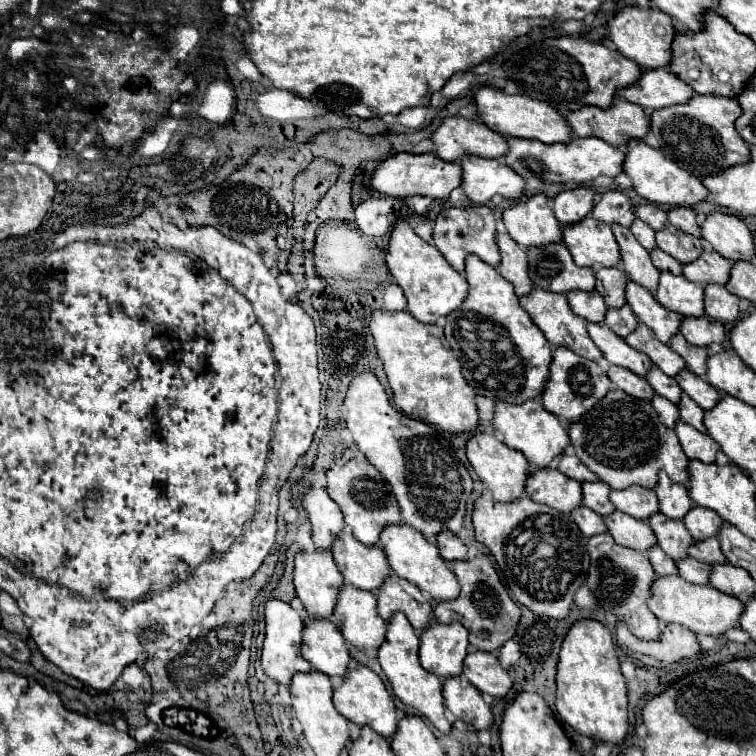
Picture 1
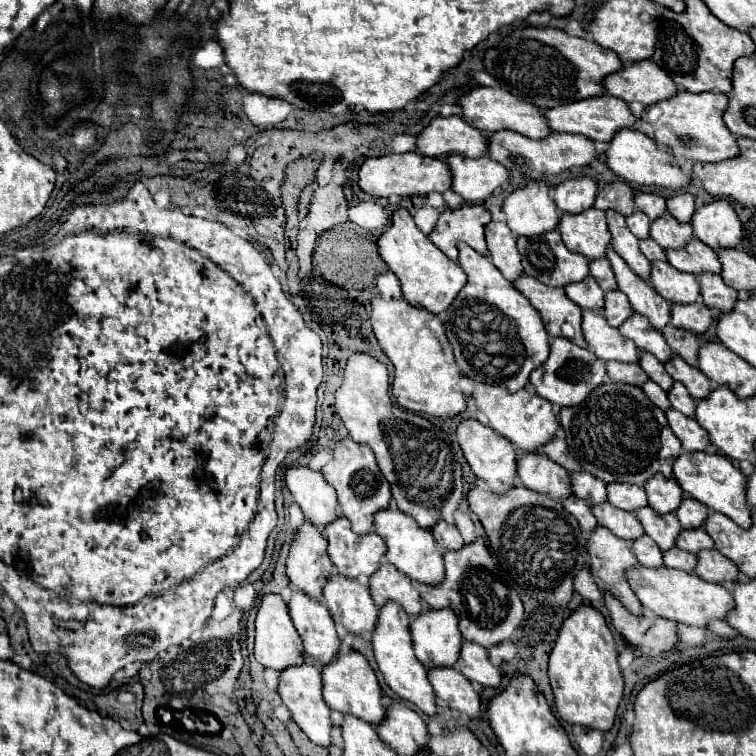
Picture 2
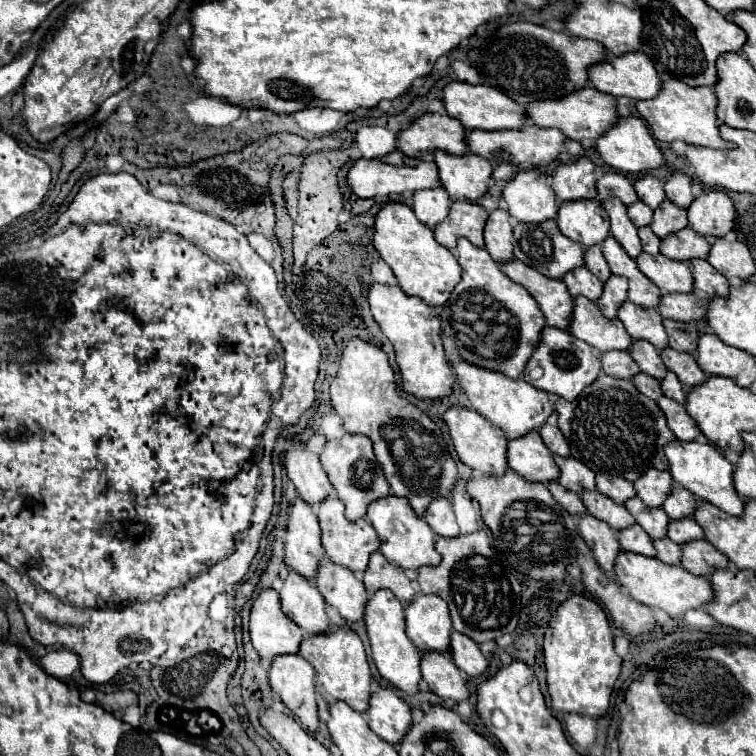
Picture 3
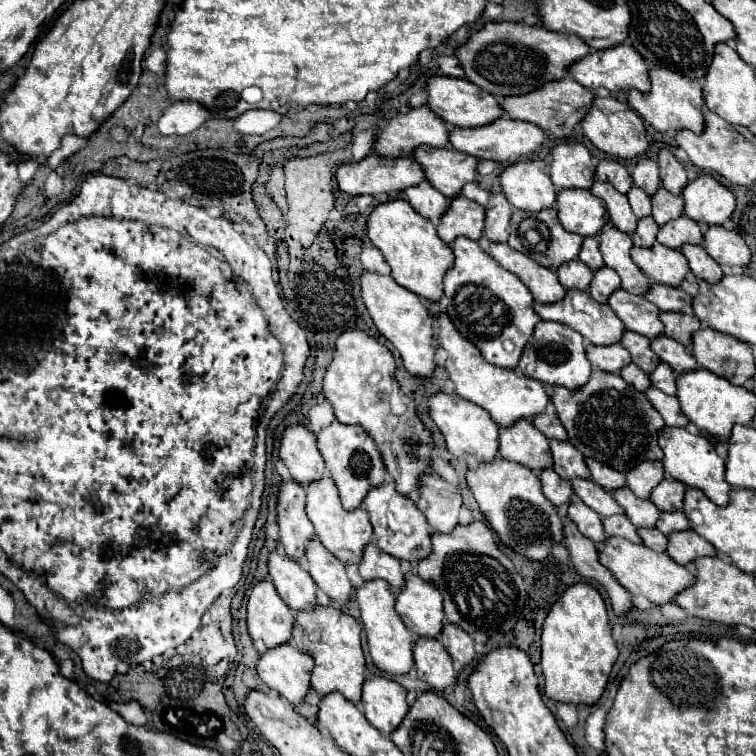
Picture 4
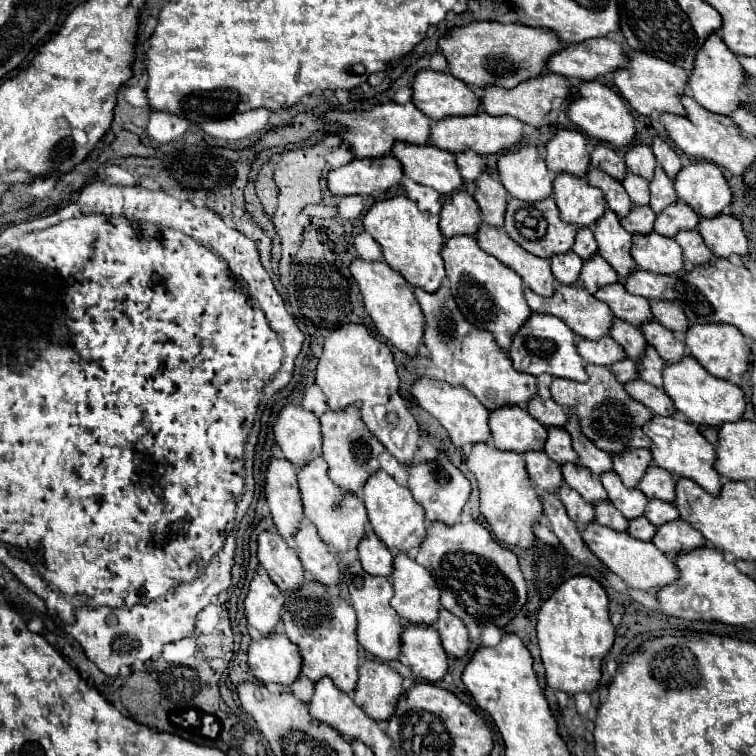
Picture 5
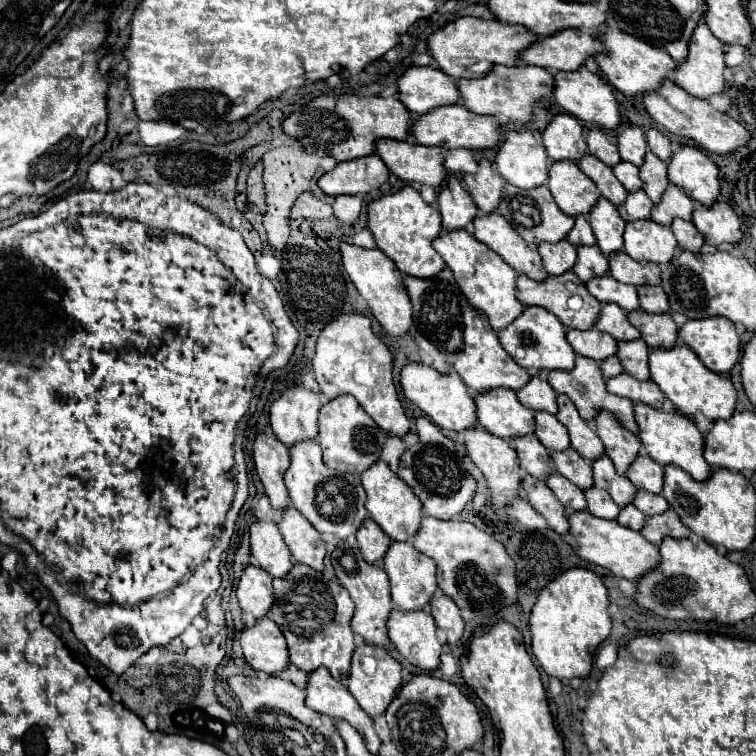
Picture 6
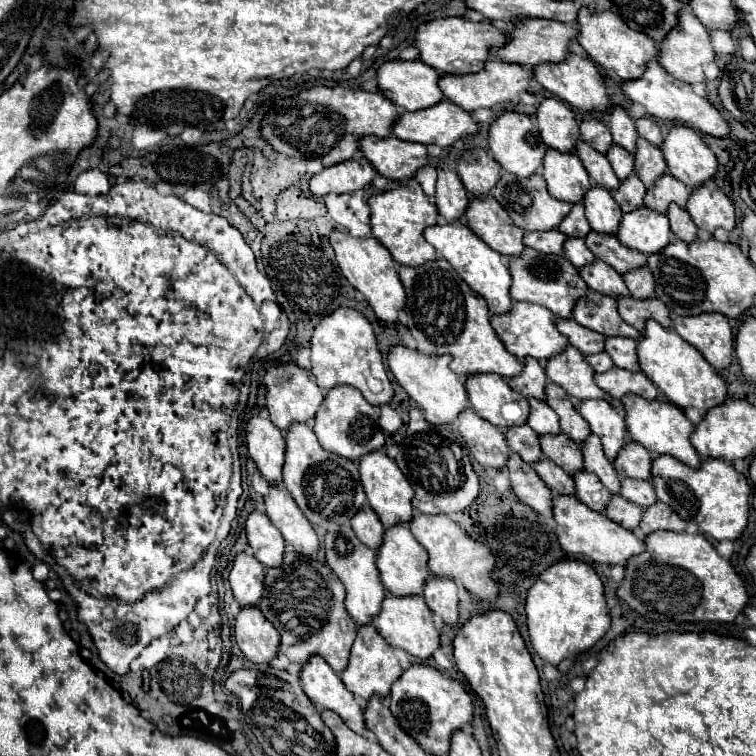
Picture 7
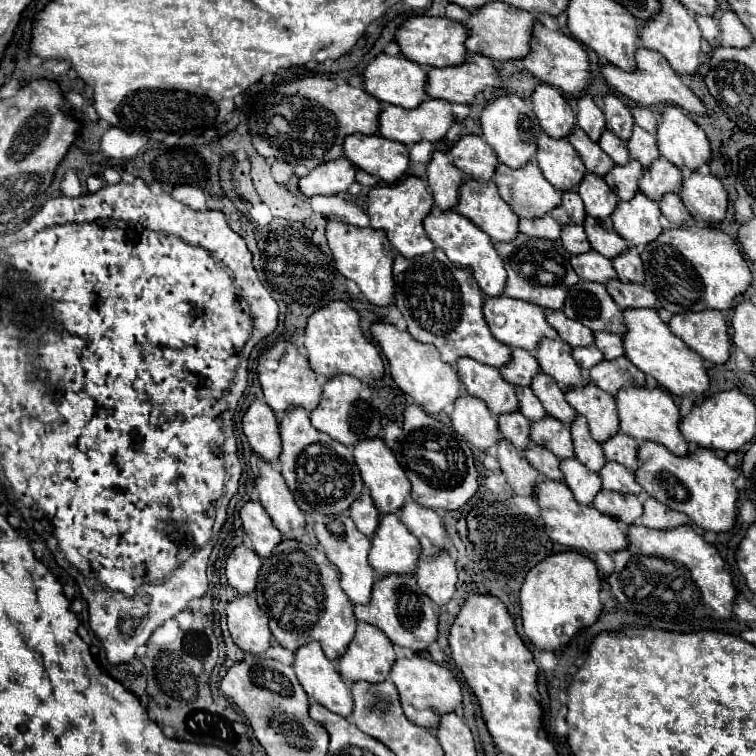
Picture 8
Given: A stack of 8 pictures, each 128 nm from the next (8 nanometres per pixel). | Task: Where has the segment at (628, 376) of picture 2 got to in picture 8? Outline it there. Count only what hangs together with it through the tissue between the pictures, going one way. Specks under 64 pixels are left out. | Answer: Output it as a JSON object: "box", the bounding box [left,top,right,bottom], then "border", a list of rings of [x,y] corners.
{"box":[546,310,592,348],"border":[[[546,310],[546,320],[554,326],[558,336],[568,342],[572,348],[576,346],[590,346],[592,344],[592,330],[588,330],[584,324],[578,320],[566,318],[562,310]]]}

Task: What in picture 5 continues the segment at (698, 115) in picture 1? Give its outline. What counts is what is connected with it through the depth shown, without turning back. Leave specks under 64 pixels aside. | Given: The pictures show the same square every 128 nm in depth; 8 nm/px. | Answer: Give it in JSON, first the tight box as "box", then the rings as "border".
{"box":[614,52,688,116],"border":[[[628,52],[628,64],[616,72],[614,86],[618,88],[620,96],[638,112],[644,116],[650,114],[660,114],[660,112],[674,112],[674,114],[684,114],[684,108],[680,104],[680,96],[686,94],[686,80],[688,72],[672,62],[660,60],[656,56],[650,56],[646,52]]]}

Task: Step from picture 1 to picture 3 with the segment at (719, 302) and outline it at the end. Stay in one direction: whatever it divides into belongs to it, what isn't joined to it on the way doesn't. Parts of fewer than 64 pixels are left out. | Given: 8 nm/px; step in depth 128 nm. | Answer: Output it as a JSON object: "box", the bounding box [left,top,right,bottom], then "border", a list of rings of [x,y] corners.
{"box":[690,260,728,296],"border":[[[690,260],[694,272],[694,288],[706,292],[708,296],[728,296],[728,280],[710,266],[708,260]]]}

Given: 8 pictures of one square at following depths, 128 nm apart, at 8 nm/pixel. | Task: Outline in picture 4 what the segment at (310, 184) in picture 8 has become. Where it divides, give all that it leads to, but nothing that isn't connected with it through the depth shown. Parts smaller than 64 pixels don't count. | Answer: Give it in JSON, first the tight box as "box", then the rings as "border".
{"box":[336,156,424,196],"border":[[[366,156],[360,162],[342,164],[336,170],[336,182],[338,188],[346,194],[358,196],[358,194],[382,194],[382,192],[400,192],[412,184],[418,184],[424,180],[422,168],[410,160],[410,158],[382,158],[382,156]]]}

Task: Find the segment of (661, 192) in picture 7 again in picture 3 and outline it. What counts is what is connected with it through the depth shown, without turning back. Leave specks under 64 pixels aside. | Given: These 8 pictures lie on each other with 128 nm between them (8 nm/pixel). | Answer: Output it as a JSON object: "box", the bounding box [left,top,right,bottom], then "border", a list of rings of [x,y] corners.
{"box":[660,226,710,262],"border":[[[690,226],[662,238],[662,244],[660,244],[660,252],[664,256],[680,262],[686,262],[692,258],[706,258],[708,250],[710,250],[710,244],[706,236],[694,232]]]}

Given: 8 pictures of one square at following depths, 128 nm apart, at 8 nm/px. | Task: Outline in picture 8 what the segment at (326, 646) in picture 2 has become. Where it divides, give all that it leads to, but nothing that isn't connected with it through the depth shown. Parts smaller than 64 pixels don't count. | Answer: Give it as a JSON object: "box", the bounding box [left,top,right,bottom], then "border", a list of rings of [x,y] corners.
{"box":[240,502,282,558],"border":[[[246,502],[240,508],[240,520],[244,524],[244,532],[252,542],[252,548],[256,550],[256,554],[260,558],[270,556],[270,552],[274,550],[274,546],[280,544],[282,534],[278,532],[278,528],[272,524],[268,512],[264,510],[264,506],[260,502]]]}

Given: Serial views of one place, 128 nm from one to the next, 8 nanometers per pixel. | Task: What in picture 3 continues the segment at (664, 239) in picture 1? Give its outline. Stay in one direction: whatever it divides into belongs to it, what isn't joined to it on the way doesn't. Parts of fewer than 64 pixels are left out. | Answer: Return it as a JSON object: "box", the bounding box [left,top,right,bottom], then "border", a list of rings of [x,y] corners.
{"box":[650,198,688,238],"border":[[[668,198],[658,206],[658,210],[654,210],[654,218],[652,218],[652,224],[650,224],[650,228],[654,230],[654,234],[658,238],[674,234],[674,232],[678,232],[678,230],[682,230],[686,226],[688,226],[686,208],[676,206]]]}

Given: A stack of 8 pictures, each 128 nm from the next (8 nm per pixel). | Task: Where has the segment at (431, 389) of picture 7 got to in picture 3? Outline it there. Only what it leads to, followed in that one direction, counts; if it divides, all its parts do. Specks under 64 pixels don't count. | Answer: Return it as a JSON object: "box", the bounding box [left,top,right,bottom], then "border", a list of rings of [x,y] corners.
{"box":[444,406,508,476],"border":[[[452,406],[444,412],[444,422],[450,430],[450,438],[454,442],[454,450],[458,454],[460,462],[464,462],[472,470],[478,470],[478,472],[490,474],[490,476],[498,476],[498,474],[502,474],[502,470],[508,468],[506,436],[502,436],[502,432],[498,428],[494,428],[494,424],[490,424],[486,418],[482,418],[476,410]]]}

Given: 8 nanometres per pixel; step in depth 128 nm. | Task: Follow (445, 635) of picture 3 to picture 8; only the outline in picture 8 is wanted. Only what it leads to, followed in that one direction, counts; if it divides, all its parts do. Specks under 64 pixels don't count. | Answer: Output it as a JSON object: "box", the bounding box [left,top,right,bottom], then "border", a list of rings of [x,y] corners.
{"box":[368,514,422,576],"border":[[[384,514],[380,518],[380,524],[370,542],[372,542],[372,548],[370,548],[368,560],[378,576],[388,576],[392,572],[408,574],[408,572],[416,570],[416,560],[418,560],[422,548],[418,544],[418,538],[412,536],[412,532],[400,522],[400,518],[396,514]]]}

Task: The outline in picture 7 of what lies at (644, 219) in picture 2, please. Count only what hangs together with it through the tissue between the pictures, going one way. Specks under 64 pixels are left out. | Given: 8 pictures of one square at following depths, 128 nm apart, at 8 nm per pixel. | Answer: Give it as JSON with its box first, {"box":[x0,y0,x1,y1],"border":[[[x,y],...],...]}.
{"box":[606,144,634,180],"border":[[[612,144],[610,150],[606,152],[606,156],[608,156],[608,160],[610,160],[610,164],[620,180],[630,176],[630,172],[634,170],[634,156],[628,150],[624,150],[622,146]]]}

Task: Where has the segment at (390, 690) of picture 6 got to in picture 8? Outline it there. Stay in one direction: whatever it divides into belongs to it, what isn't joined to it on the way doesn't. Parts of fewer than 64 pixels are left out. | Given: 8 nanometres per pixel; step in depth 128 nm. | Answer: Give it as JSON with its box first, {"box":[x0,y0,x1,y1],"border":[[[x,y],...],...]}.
{"box":[338,622,394,682],"border":[[[358,622],[352,642],[338,658],[338,672],[346,682],[382,682],[388,678],[394,660],[394,646],[386,634],[372,624]]]}

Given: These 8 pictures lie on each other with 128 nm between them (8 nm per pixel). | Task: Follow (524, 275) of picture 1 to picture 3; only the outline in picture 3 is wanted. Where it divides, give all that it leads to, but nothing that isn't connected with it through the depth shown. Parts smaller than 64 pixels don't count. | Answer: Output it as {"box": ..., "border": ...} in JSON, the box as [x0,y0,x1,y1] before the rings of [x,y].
{"box":[486,208,512,262],"border":[[[496,208],[490,212],[486,228],[486,250],[496,262],[506,262],[512,256],[512,218],[504,208]]]}

